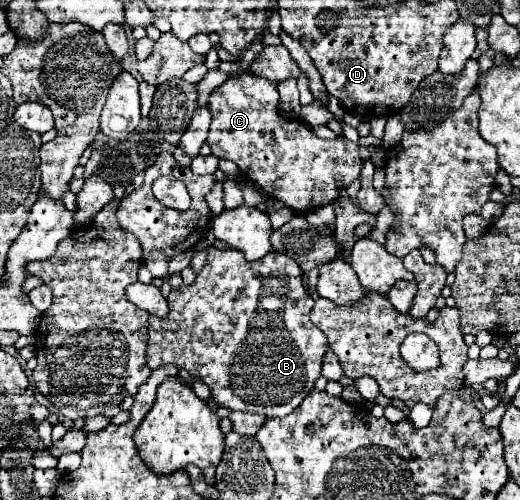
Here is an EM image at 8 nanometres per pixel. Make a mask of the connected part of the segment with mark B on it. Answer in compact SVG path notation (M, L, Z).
M210 247L208 257L206 257L206 265L198 273L196 281L192 285L182 285L180 289L170 291L168 305L170 305L170 313L166 317L150 315L150 319L148 319L148 351L146 351L146 355L148 355L150 369L158 369L160 365L168 365L168 363L176 365L180 369L186 369L192 377L198 377L202 383L206 383L210 387L212 397L220 407L226 407L230 411L258 413L264 417L284 417L284 415L292 413L294 407L298 407L302 403L302 399L314 389L314 381L320 377L322 357L324 357L324 351L328 349L328 343L326 343L326 337L322 335L322 331L316 329L314 323L310 321L310 311L314 307L314 299L308 295L308 291L302 283L302 269L290 257L270 251L264 259L246 261L244 255L236 249L220 251L216 247Z

